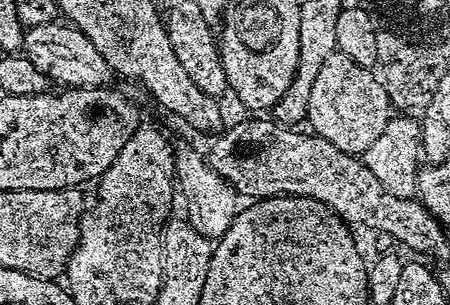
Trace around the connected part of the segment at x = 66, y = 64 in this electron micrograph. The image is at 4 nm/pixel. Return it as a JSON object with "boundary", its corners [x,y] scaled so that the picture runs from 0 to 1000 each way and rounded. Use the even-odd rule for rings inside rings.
{"boundary":[[[122,62],[96,82],[64,85],[49,125],[49,161],[73,216],[129,285],[222,292],[247,275],[249,230],[231,200],[231,180],[204,154],[204,128],[196,128],[196,115],[178,105],[167,82]]]}

